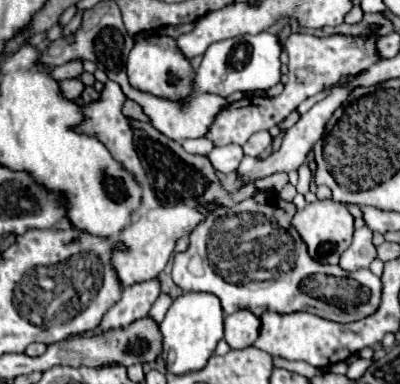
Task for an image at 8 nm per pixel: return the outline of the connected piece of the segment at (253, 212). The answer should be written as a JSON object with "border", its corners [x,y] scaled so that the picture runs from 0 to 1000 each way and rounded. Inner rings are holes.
{"border":[[[645,497],[630,518],[615,518],[595,534],[585,534],[580,544],[540,544],[535,549],[540,565],[525,586],[525,570],[515,570],[515,581],[500,581],[470,617],[470,654],[465,659],[440,659],[435,669],[435,701],[430,701],[430,721],[435,721],[435,737],[450,742],[460,758],[520,758],[520,763],[535,763],[550,784],[555,784],[555,805],[560,815],[585,815],[595,805],[620,805],[630,810],[635,820],[655,820],[660,810],[685,810],[685,815],[780,815],[780,820],[795,820],[795,826],[810,826],[810,831],[825,831],[825,836],[840,836],[840,841],[880,841],[880,836],[900,836],[930,815],[945,810],[950,799],[950,773],[955,773],[955,732],[950,721],[940,721],[925,701],[895,701],[885,711],[870,711],[850,695],[830,695],[830,706],[840,701],[845,716],[865,721],[865,727],[890,727],[900,742],[920,747],[930,773],[915,794],[895,794],[890,805],[880,810],[860,810],[860,805],[845,805],[835,794],[820,794],[820,789],[805,789],[775,768],[755,773],[750,763],[750,732],[760,721],[770,721],[775,711],[790,711],[800,706],[800,695],[815,701],[815,690],[800,690],[800,685],[785,685],[765,654],[765,638],[755,633],[750,612],[740,607],[740,596],[725,586],[725,570],[735,565],[740,555],[740,539],[720,523],[710,523],[710,534],[700,529],[700,513],[685,503],[685,497]],[[600,602],[630,602],[640,607],[640,622],[630,622],[630,633],[620,638],[605,638],[600,643]]]}

